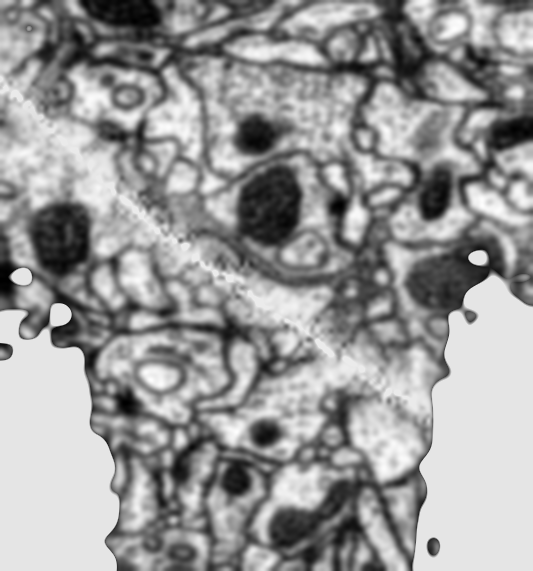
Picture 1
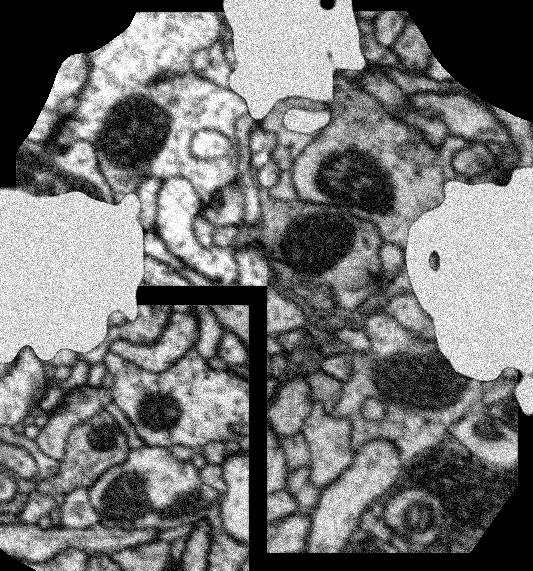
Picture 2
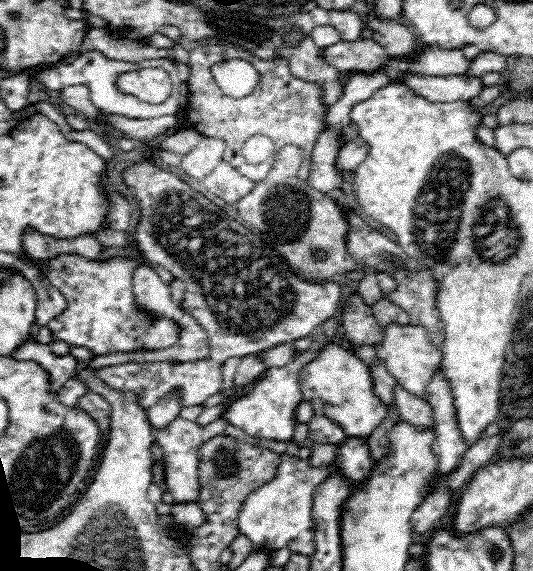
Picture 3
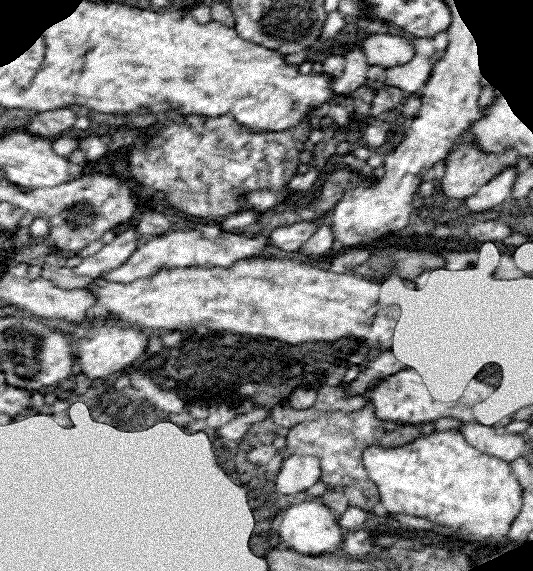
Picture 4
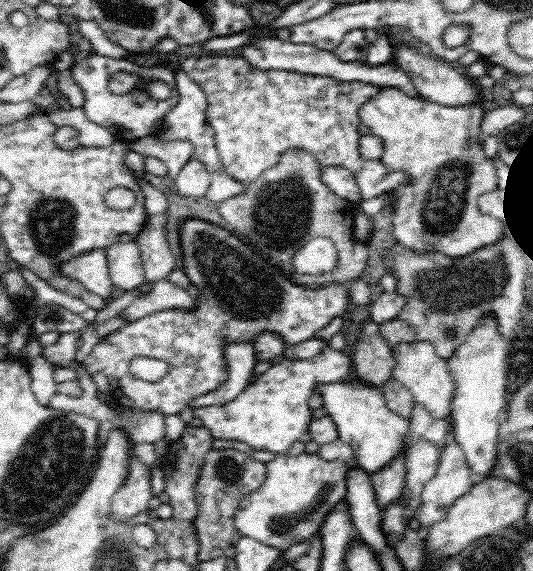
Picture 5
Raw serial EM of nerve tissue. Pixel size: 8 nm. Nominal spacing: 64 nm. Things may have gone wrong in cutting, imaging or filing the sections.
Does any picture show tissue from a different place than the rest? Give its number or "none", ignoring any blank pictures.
4

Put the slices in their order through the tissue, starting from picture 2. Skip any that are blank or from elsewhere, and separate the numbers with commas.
2, 1, 5, 3

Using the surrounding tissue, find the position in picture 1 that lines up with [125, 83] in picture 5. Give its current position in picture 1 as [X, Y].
[116, 76]

